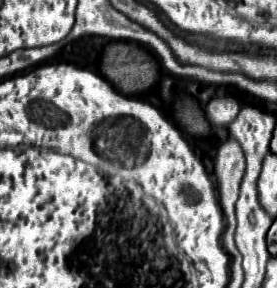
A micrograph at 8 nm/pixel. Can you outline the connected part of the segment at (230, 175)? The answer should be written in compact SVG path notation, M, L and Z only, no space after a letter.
M227 139L217 149L215 177L219 183L221 207L235 207L239 197L239 185L245 173L245 157L235 139Z

